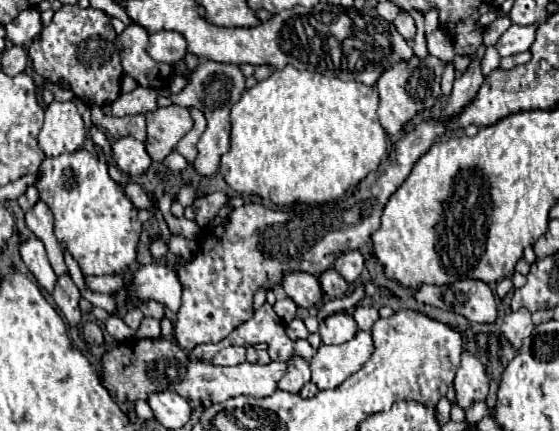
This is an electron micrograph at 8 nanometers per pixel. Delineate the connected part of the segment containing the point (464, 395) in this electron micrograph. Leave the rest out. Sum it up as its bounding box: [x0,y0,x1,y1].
[454,352,488,412]

